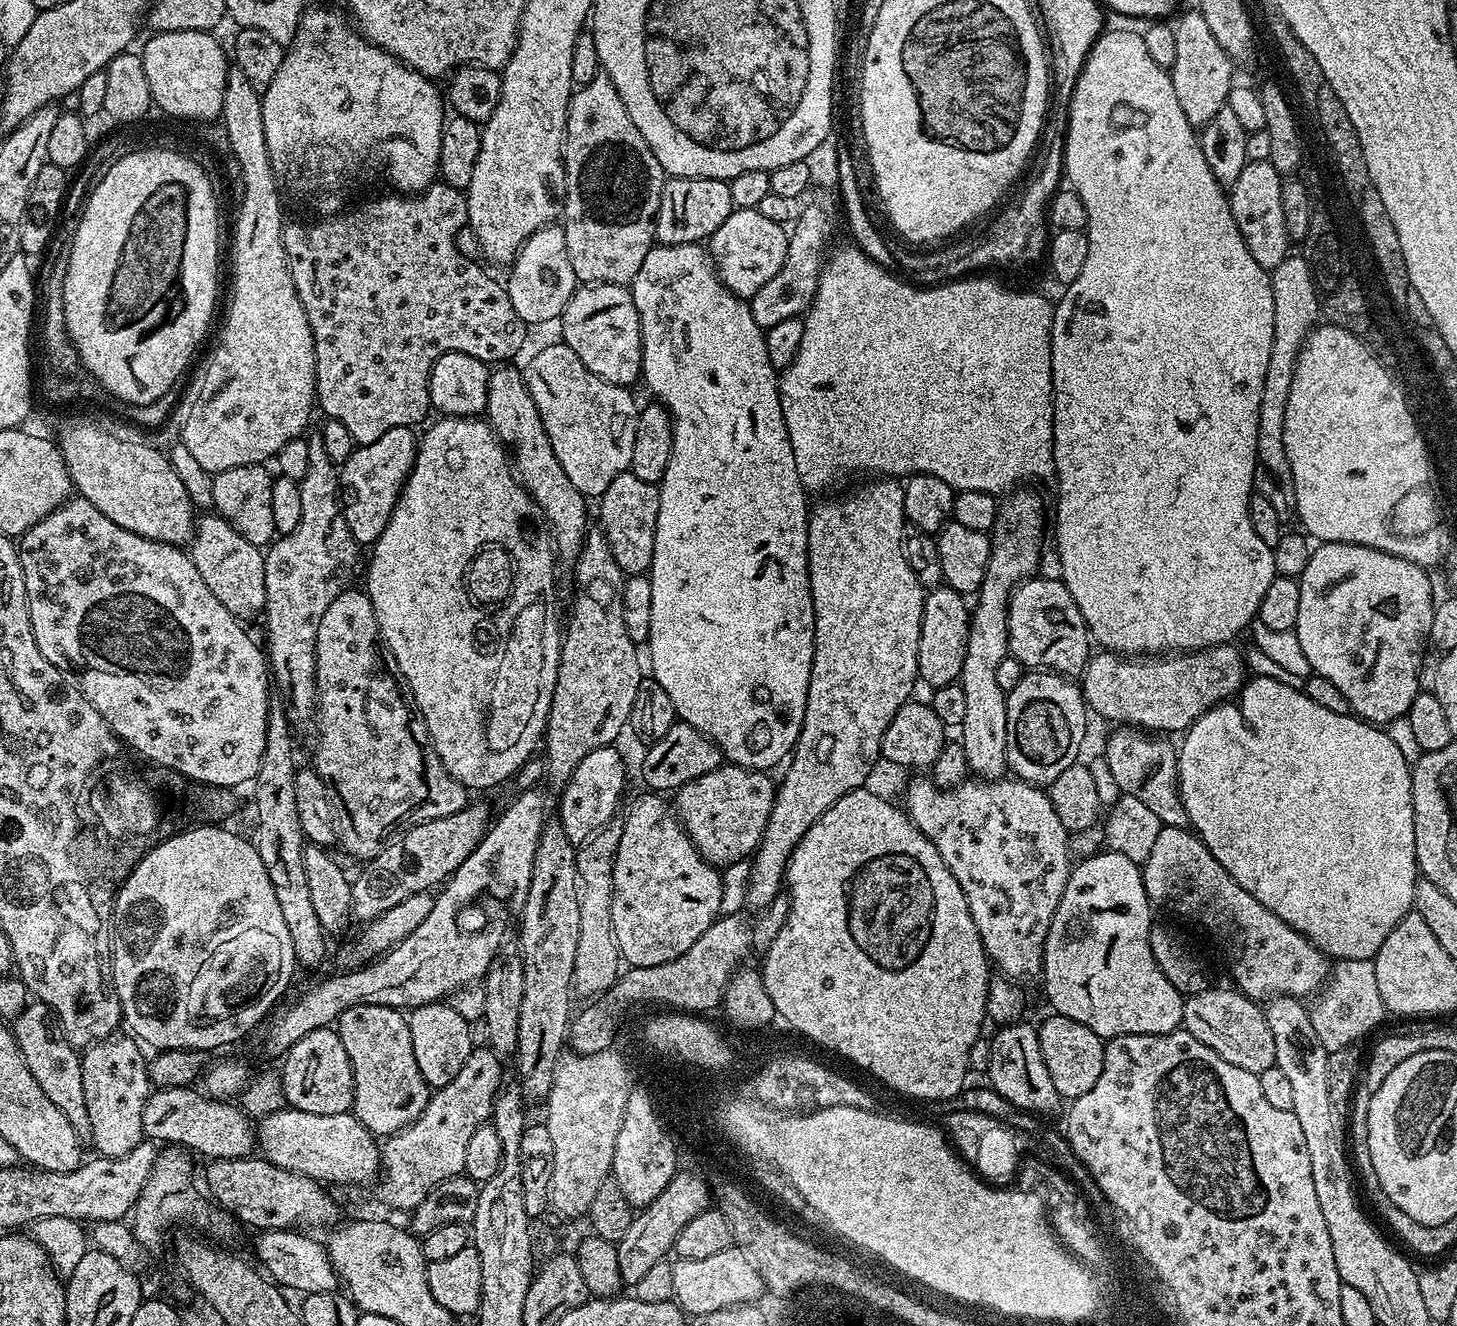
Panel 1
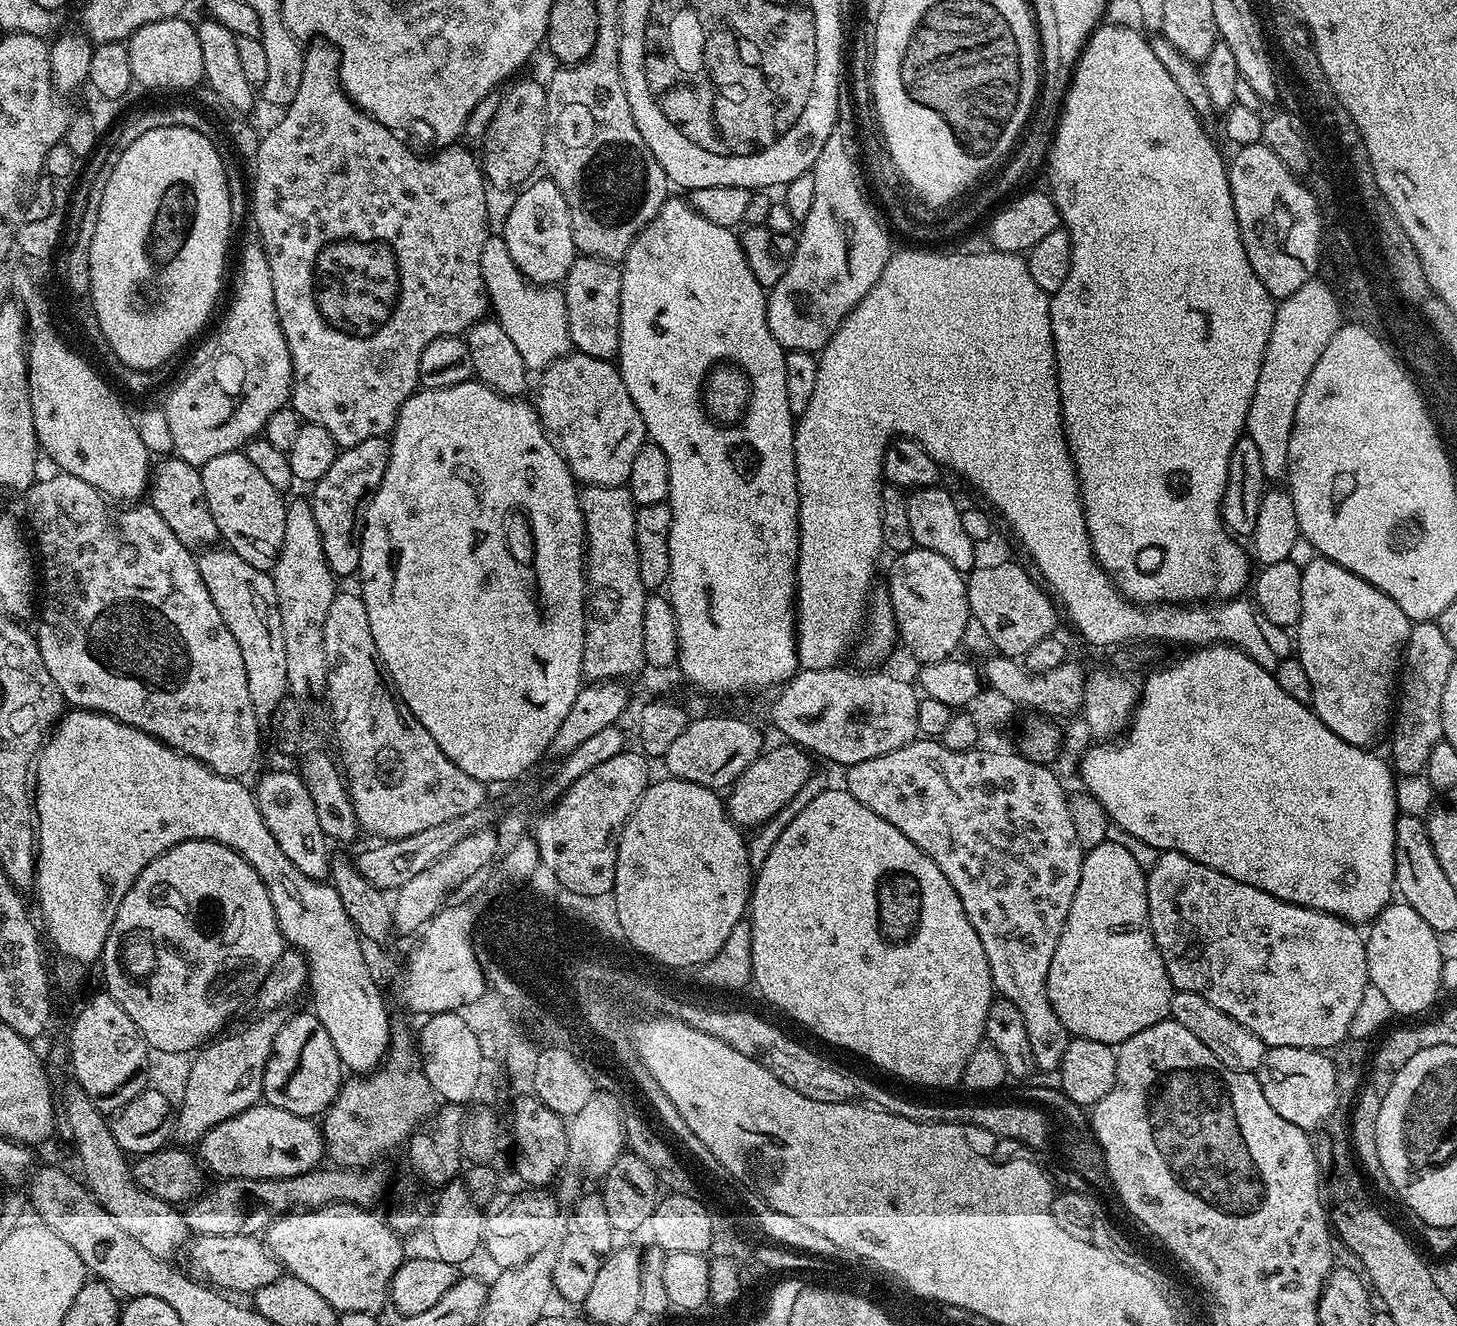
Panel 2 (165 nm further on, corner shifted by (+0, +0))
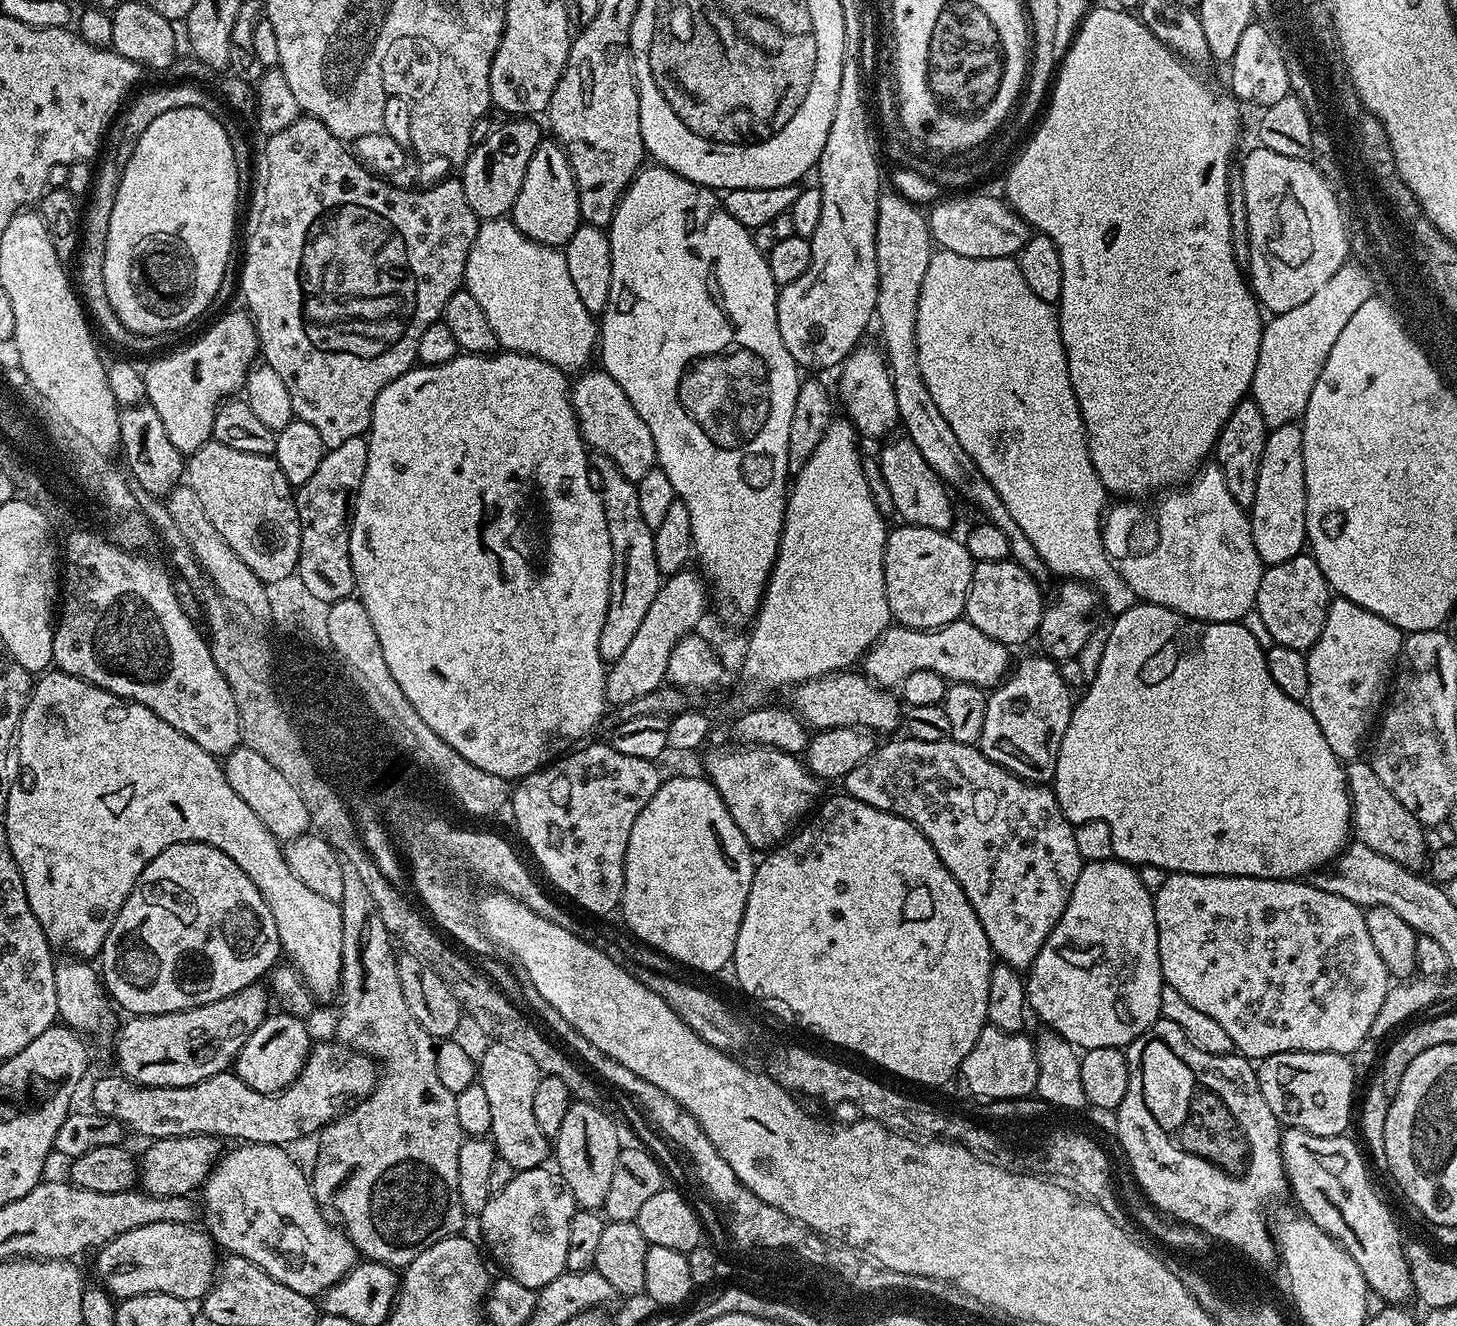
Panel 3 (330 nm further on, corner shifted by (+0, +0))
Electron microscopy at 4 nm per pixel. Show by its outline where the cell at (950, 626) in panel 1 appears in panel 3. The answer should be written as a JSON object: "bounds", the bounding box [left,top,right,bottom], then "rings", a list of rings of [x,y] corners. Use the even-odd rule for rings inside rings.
{"bounds":[884,524,974,632],"rings":[[[913,524],[899,527],[889,531],[884,547],[886,598],[893,621],[902,628],[927,632],[961,619],[974,567],[963,539]]]}

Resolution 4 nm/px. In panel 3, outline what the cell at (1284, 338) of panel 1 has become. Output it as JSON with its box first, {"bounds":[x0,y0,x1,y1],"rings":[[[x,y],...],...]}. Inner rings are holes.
{"bounds":[1250,274,1363,429],"rings":[[[1334,274],[1334,278],[1330,278],[1322,290],[1306,298],[1302,306],[1275,313],[1272,321],[1265,323],[1250,396],[1258,410],[1262,410],[1269,429],[1286,426],[1303,417],[1306,402],[1310,402],[1310,390],[1314,390],[1314,382],[1318,382],[1318,374],[1322,374],[1326,358],[1334,342],[1338,342],[1338,334],[1346,330],[1346,322],[1350,322],[1358,306],[1363,305],[1352,294],[1352,282],[1346,286],[1346,280],[1348,276]]]}

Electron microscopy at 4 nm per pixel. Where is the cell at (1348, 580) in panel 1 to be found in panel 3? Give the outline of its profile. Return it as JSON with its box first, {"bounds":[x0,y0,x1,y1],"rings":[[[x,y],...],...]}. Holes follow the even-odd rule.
{"bounds":[1306,598,1405,762],"rings":[[[1336,598],[1329,603],[1326,626],[1322,630],[1320,640],[1314,642],[1314,646],[1306,653],[1310,670],[1310,690],[1306,703],[1314,714],[1314,722],[1322,726],[1322,734],[1326,734],[1326,742],[1330,742],[1330,750],[1334,750],[1334,754],[1341,762],[1357,759],[1361,755],[1360,747],[1363,746],[1368,731],[1370,736],[1381,715],[1382,705],[1385,703],[1386,693],[1394,676],[1392,663],[1395,660],[1397,663],[1401,659],[1404,651],[1404,637],[1405,633],[1390,622],[1386,622],[1386,618],[1354,602]]]}

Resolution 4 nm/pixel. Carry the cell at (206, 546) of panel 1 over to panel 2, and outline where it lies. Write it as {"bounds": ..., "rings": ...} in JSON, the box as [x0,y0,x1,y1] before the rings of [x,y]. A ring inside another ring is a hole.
{"bounds":[150,454,220,550],"rings":[[[172,454],[167,458],[155,461],[154,475],[150,480],[150,503],[153,510],[162,514],[162,522],[166,522],[166,526],[170,526],[170,530],[174,530],[178,542],[182,542],[187,548],[203,550],[220,540],[218,526],[214,526],[214,514],[210,514],[210,506],[206,506],[206,490],[202,490],[200,470],[190,466],[190,462],[181,460],[179,456]]]}

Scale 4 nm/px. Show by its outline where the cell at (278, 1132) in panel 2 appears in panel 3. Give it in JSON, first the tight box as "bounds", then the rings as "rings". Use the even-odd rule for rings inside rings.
{"bounds":[138,1136,222,1196],"rings":[[[179,1136],[151,1141],[138,1164],[138,1184],[149,1196],[188,1196],[207,1180],[222,1155],[221,1141],[214,1136]]]}

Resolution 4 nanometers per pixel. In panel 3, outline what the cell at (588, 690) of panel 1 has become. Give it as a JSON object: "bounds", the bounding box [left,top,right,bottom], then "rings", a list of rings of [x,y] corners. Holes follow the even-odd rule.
{"bounds":[588,455,662,662],"rings":[[[589,455],[588,466],[591,475],[598,481],[600,501],[604,507],[612,547],[610,602],[602,634],[598,638],[601,658],[611,662],[622,658],[626,645],[634,639],[638,626],[642,626],[642,618],[646,618],[646,610],[650,610],[650,602],[654,602],[658,594],[662,577],[654,562],[654,529],[642,522],[642,510],[638,507],[635,483],[626,479],[610,462],[610,458],[605,456]]]}

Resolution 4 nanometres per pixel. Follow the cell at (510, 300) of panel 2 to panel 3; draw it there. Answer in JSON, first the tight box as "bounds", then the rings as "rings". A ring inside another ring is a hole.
{"bounds":[463,218,598,374],"rings":[[[501,218],[481,223],[466,258],[463,287],[474,294],[478,306],[482,306],[501,349],[542,358],[542,362],[558,366],[565,374],[579,373],[591,356],[593,359],[598,344],[598,324],[584,311],[578,290],[574,290],[574,281],[570,278],[563,251],[549,244],[536,244],[526,239],[511,219]]]}

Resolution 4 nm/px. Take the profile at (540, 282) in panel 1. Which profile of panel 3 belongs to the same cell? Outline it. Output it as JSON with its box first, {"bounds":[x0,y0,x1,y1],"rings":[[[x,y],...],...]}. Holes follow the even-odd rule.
{"bounds":[510,139,582,248],"rings":[[[541,139],[540,145],[534,150],[530,166],[526,166],[526,178],[522,178],[522,190],[518,190],[510,219],[526,239],[536,244],[549,244],[552,248],[567,244],[569,238],[580,229],[582,221],[576,179],[568,165],[564,147],[557,144],[555,139]]]}

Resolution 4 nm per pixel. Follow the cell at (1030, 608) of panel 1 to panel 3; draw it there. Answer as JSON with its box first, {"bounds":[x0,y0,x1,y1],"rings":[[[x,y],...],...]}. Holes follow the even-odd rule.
{"bounds":[964,558,1046,644],"rings":[[[1011,558],[976,564],[968,587],[968,600],[964,603],[966,618],[999,644],[1024,644],[1040,631],[1040,619],[1046,607],[1040,592],[1041,587],[1032,576]]]}

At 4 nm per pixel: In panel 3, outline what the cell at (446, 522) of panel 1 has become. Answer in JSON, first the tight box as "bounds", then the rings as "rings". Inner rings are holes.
{"bounds":[350,350,612,782],"rings":[[[507,350],[495,354],[457,354],[454,359],[445,364],[426,364],[413,366],[406,374],[394,378],[378,394],[372,411],[372,426],[368,429],[368,457],[366,458],[366,474],[362,478],[362,486],[356,491],[354,507],[350,512],[350,562],[356,579],[355,591],[358,599],[366,606],[366,614],[370,614],[370,622],[374,626],[374,634],[378,634],[378,646],[382,646],[382,658],[386,658],[386,666],[390,666],[390,674],[394,674],[394,682],[402,686],[402,694],[418,710],[418,718],[446,742],[446,746],[454,746],[466,762],[478,766],[478,770],[486,770],[486,774],[498,774],[498,778],[509,782],[519,782],[531,772],[538,772],[545,767],[557,754],[569,751],[577,742],[583,741],[595,724],[599,725],[604,719],[606,701],[604,699],[604,677],[606,661],[600,656],[598,638],[602,634],[602,626],[606,622],[606,610],[610,602],[610,578],[612,577],[612,547],[610,532],[600,501],[599,491],[594,487],[593,477],[588,466],[589,449],[580,434],[580,423],[576,421],[576,412],[572,408],[569,377],[558,366],[550,366],[550,362],[542,362],[542,358],[527,356],[521,352]]]}

